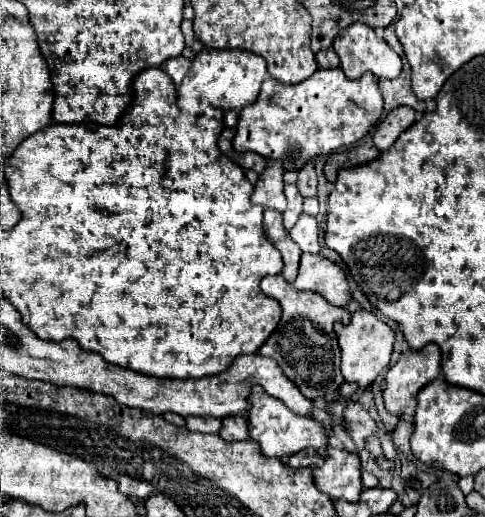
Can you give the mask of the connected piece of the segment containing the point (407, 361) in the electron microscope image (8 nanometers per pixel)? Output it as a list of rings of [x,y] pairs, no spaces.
[[[430,343],[430,345],[426,345],[426,347],[418,349],[418,351],[412,351],[412,349],[404,351],[400,355],[400,359],[396,361],[396,365],[392,365],[388,369],[388,373],[386,373],[386,387],[382,391],[386,409],[390,413],[398,415],[398,417],[412,417],[414,411],[416,411],[416,395],[418,395],[418,391],[426,383],[434,381],[438,377],[438,373],[440,373],[440,349],[438,349],[438,345]]]

